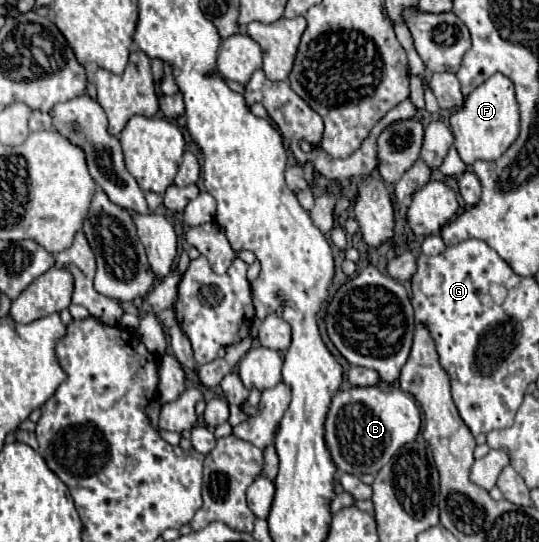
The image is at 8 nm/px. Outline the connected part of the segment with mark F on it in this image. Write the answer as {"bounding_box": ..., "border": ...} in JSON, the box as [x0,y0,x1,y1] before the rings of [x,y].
{"bounding_box":[449,74,519,166],"border":[[[493,74],[465,98],[461,108],[451,112],[449,124],[455,136],[453,146],[465,164],[471,166],[477,160],[497,160],[519,134],[519,108],[515,102],[513,82],[503,74]]]}

